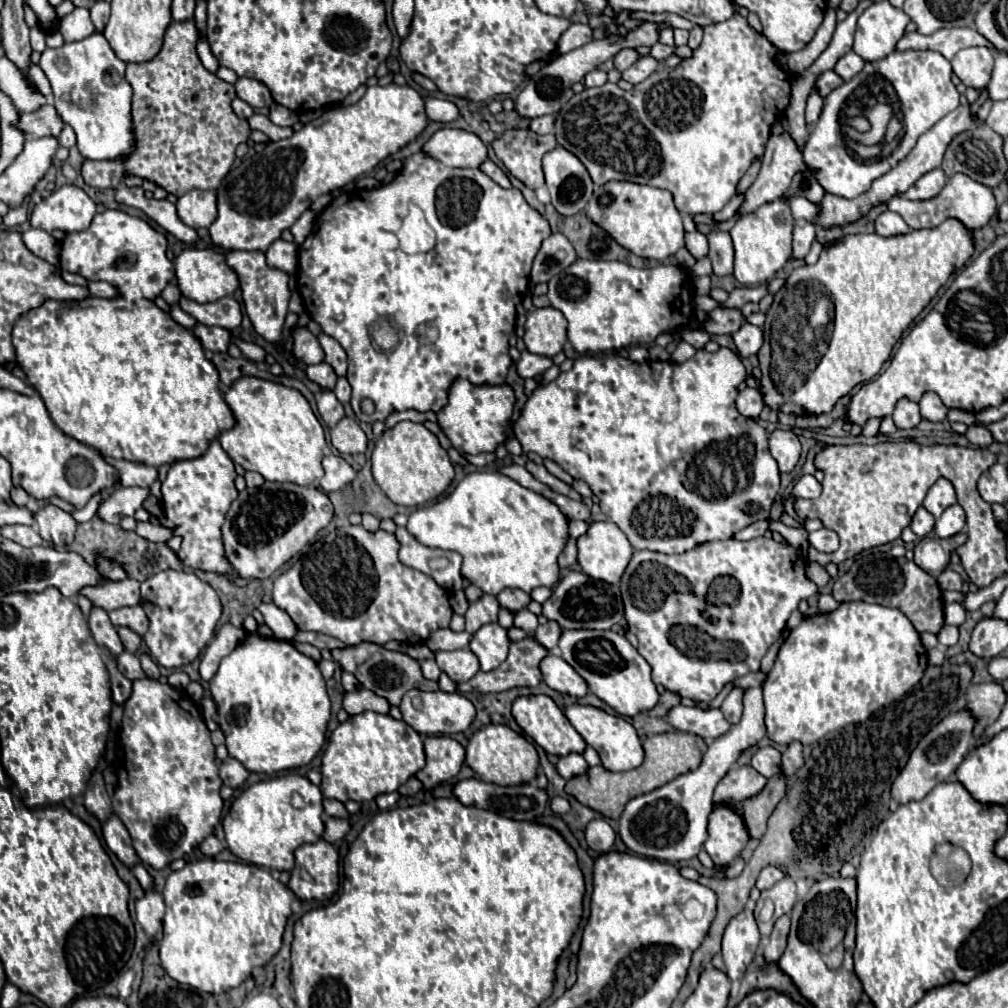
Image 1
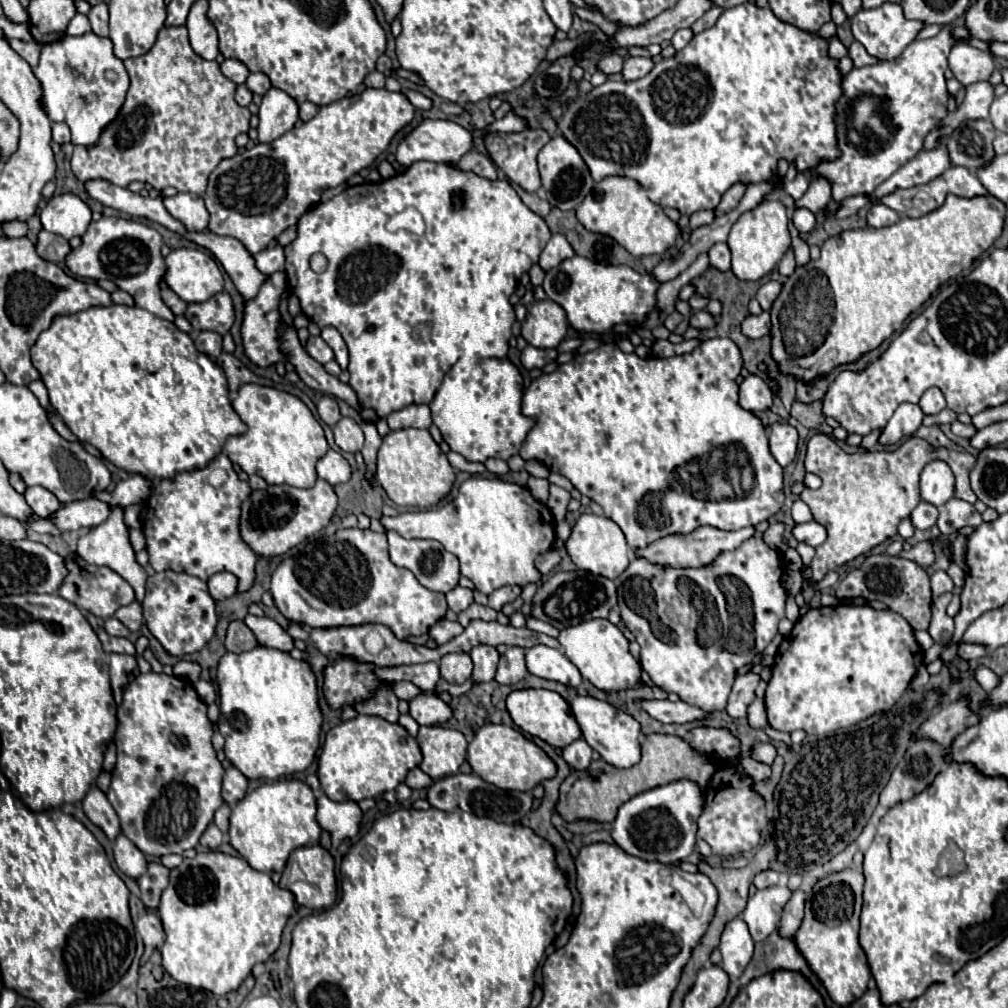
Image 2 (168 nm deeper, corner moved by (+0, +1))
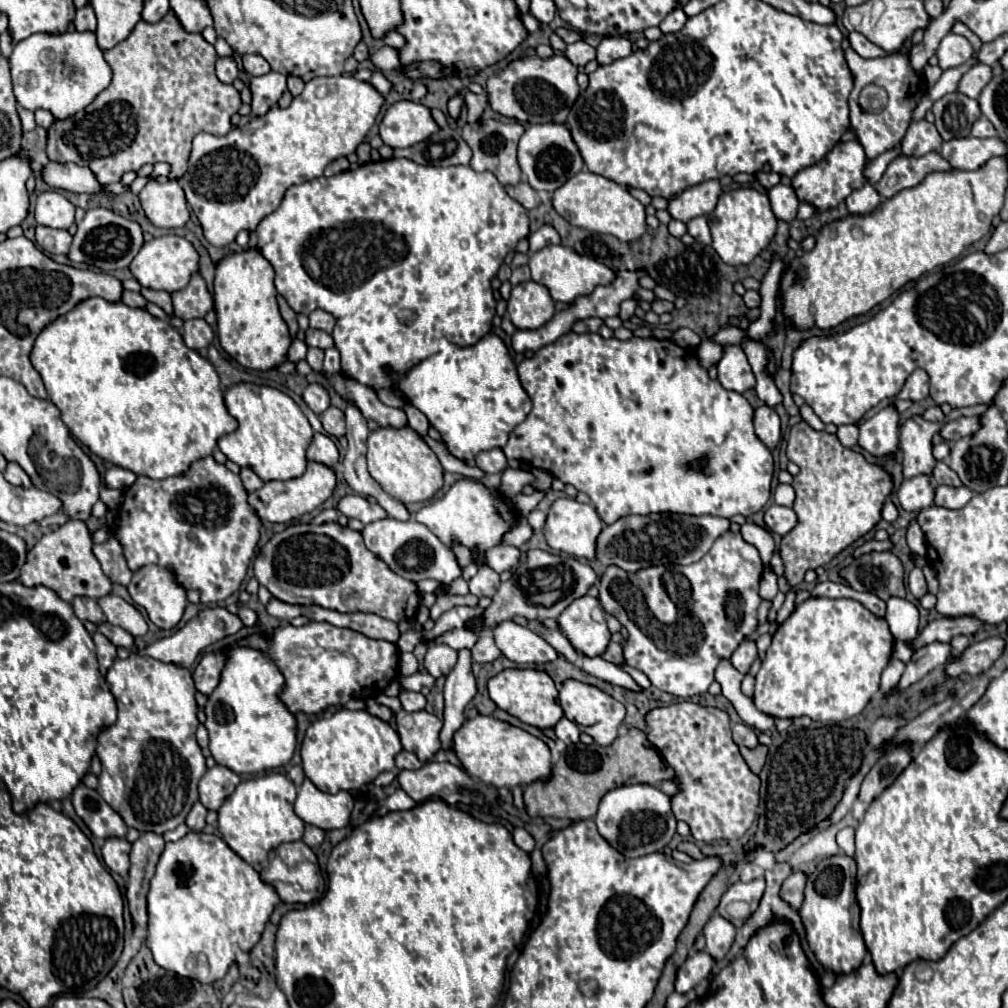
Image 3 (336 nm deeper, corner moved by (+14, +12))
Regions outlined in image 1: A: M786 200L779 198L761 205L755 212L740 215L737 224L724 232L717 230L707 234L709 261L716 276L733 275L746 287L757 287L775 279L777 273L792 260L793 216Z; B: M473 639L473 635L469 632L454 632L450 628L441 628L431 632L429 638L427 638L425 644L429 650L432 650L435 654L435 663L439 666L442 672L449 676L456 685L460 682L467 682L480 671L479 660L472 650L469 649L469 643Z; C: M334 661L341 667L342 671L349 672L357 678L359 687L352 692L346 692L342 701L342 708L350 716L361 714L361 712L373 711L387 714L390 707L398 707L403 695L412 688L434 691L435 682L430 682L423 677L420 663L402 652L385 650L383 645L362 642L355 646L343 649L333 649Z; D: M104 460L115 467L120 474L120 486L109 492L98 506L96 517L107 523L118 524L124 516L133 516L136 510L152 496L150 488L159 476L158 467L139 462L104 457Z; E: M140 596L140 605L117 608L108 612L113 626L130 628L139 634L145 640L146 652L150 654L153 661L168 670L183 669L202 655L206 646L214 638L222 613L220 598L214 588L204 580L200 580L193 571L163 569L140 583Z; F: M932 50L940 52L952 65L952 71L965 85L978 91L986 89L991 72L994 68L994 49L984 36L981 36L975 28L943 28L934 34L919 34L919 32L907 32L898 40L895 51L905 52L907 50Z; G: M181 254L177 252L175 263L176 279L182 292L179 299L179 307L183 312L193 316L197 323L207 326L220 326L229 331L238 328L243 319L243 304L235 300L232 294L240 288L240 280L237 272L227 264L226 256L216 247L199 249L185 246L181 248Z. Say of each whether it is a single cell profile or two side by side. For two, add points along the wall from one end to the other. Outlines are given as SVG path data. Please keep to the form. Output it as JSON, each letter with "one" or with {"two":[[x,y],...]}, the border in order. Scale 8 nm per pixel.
{"A":{"two":[[729,232],[733,247],[733,274]]},"B":{"two":[[467,647],[448,650],[438,649],[434,652]]},"C":{"two":[[359,686],[370,689],[383,697],[391,705]]},"D":{"two":[[120,486],[138,485],[150,487]]},"E":{"two":[[140,604],[148,620],[147,629],[143,636]]},"F":{"two":[[992,49],[987,45],[963,47],[949,60]]},"G":{"two":[[181,295],[199,302],[213,301],[226,295],[231,296]]}}

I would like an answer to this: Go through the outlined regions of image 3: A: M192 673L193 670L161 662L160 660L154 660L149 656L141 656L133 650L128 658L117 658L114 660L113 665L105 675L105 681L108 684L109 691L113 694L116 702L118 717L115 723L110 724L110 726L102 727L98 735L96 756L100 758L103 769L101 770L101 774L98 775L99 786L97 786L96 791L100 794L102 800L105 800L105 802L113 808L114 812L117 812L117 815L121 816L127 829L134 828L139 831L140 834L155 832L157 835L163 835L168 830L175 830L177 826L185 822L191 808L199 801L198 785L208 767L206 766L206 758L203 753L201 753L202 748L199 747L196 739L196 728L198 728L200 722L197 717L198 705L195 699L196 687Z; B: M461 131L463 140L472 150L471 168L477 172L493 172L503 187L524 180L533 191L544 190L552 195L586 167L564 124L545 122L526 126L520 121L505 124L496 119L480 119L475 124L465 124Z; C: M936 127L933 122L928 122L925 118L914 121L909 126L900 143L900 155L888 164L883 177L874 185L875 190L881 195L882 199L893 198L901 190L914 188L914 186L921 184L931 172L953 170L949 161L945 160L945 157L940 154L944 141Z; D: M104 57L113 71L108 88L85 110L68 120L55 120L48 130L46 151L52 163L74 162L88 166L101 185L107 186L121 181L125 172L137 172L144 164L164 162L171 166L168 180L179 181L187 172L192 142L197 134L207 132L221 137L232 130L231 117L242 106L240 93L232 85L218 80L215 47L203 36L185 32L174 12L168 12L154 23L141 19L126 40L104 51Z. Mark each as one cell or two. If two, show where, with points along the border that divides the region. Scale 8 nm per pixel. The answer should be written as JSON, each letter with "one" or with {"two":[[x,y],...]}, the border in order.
{"A":"one","B":{"two":[[527,126],[518,139],[516,154],[523,179]]},"C":{"two":[[939,151],[929,151],[919,157],[900,155]]},"D":"one"}

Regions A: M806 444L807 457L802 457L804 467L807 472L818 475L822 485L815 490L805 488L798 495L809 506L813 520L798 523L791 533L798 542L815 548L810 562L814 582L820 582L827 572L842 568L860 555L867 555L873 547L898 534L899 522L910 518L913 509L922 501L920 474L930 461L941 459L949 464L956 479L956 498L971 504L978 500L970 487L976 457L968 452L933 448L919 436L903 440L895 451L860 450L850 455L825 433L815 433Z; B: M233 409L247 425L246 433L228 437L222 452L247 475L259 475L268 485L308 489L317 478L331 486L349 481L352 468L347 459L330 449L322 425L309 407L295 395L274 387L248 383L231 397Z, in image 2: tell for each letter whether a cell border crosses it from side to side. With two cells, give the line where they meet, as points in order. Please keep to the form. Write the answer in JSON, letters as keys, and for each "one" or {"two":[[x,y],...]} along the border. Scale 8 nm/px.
{"A":{"two":[[813,520],[816,520],[826,533],[824,541],[815,548]]},"B":{"two":[[329,448],[315,463],[315,471],[318,477]]}}

